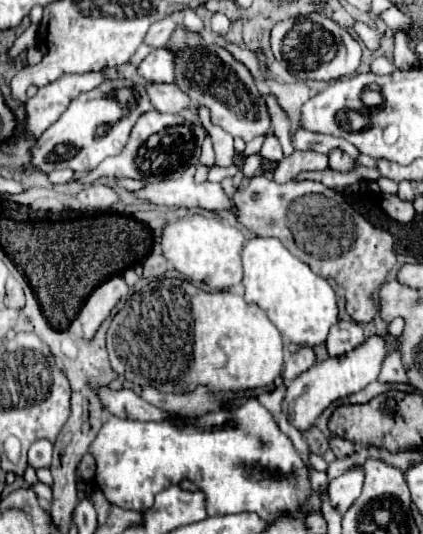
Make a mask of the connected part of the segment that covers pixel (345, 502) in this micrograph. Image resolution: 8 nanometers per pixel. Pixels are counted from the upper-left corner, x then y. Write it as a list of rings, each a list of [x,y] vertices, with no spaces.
[[[353,465],[329,483],[329,499],[339,513],[345,513],[353,505],[353,501],[361,495],[363,479],[365,479],[363,467]]]

